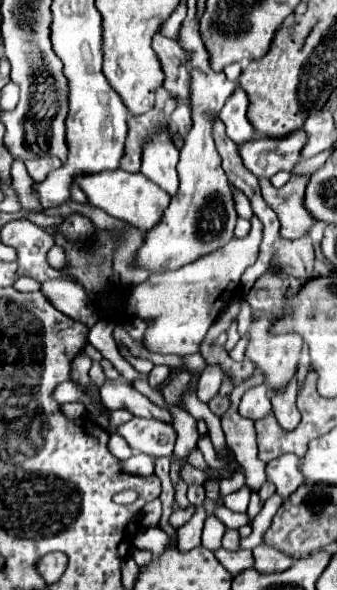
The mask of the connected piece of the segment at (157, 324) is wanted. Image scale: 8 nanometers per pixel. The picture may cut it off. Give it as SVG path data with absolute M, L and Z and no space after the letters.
M253 217L251 233L245 239L231 239L227 247L221 247L219 251L213 251L195 263L189 263L177 271L151 275L145 283L139 283L125 299L125 313L129 317L141 317L151 323L145 333L145 349L163 355L197 353L205 333L229 303L231 293L239 287L243 271L257 261L261 239L263 225L257 217Z

